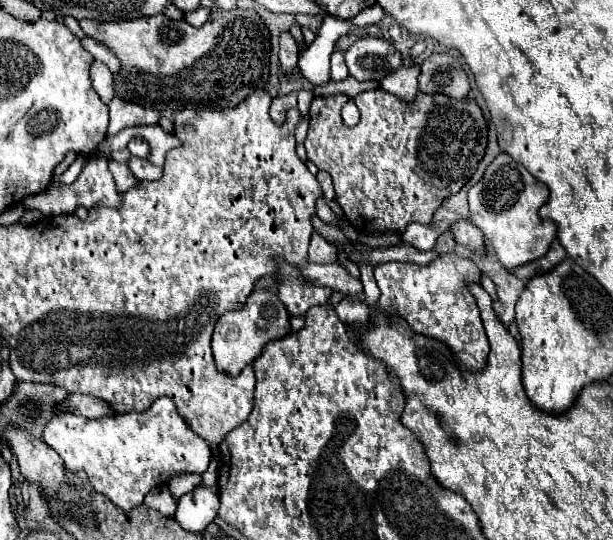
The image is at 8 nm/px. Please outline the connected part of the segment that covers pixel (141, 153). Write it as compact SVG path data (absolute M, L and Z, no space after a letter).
M133 138L127 148L137 158L147 158L149 156L149 144L145 140L141 140L141 138Z

